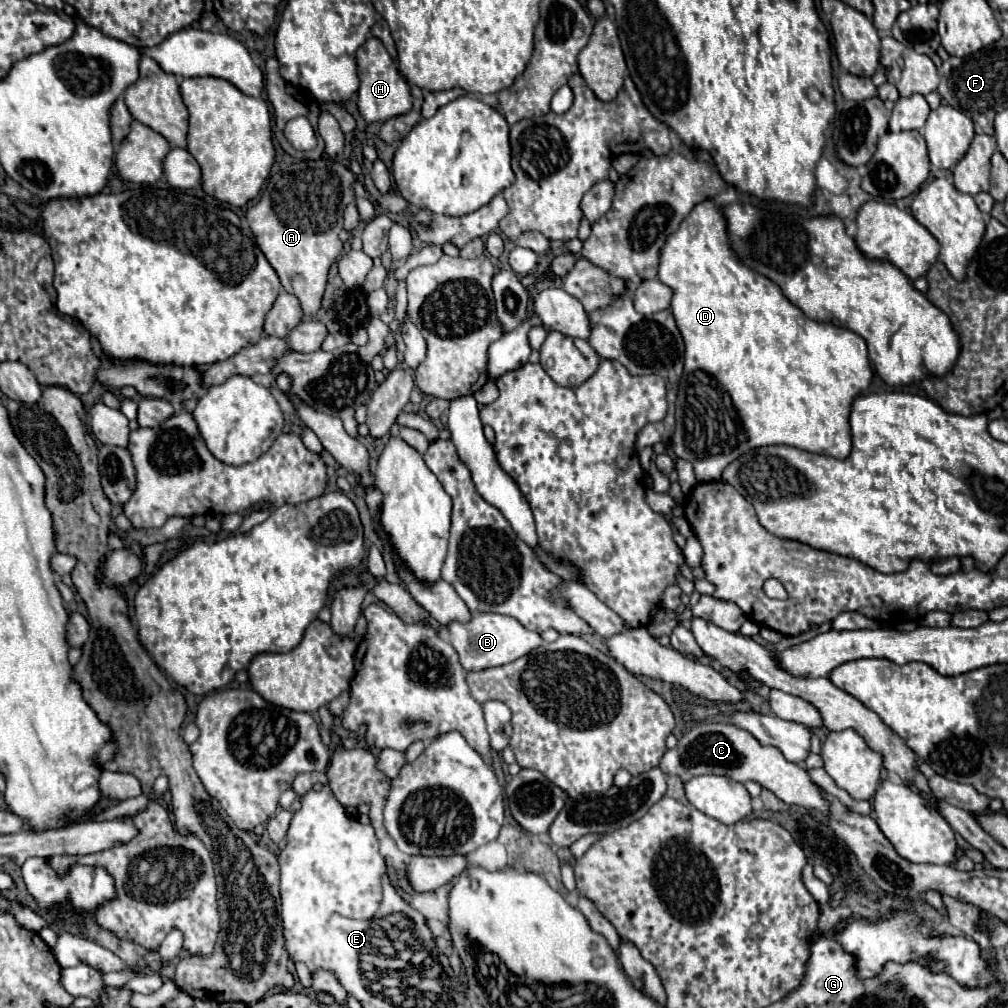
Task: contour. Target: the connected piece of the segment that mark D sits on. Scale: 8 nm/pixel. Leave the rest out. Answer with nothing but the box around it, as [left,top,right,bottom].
[659,201,873,483]

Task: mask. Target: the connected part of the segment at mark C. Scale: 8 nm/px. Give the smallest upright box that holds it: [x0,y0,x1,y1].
[659,723,829,813]

